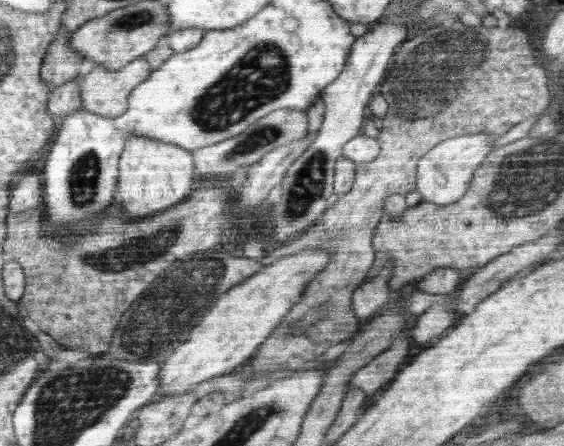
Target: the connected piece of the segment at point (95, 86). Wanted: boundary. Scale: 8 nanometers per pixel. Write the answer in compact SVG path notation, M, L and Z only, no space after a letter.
M140 57L123 68L111 70L98 64L90 73L80 79L80 98L82 98L82 109L104 117L118 117L127 112L130 103L130 95L148 76L151 75L150 62L145 57Z

